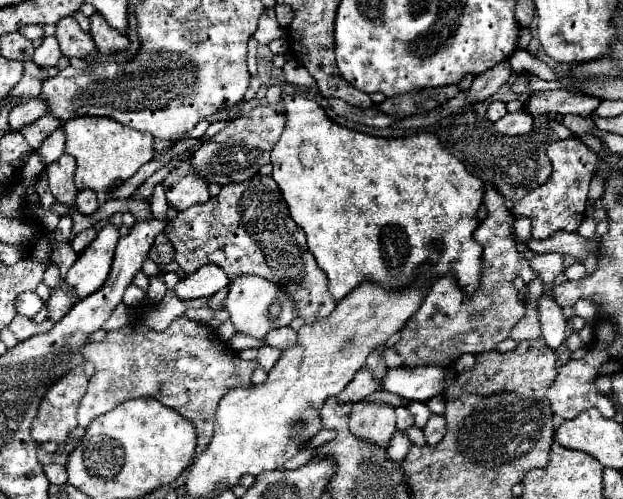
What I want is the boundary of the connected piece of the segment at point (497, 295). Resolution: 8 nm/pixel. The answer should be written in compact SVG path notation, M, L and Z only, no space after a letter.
M490 187L484 189L484 205L488 219L480 223L474 237L484 247L484 275L482 285L474 295L466 295L452 275L440 277L432 283L430 293L424 297L420 309L406 321L402 339L394 345L396 353L404 359L404 367L418 365L450 365L464 353L494 351L496 345L510 337L514 325L524 317L526 307L520 299L514 279L518 277L520 253L514 245L514 217L504 199L498 199Z

